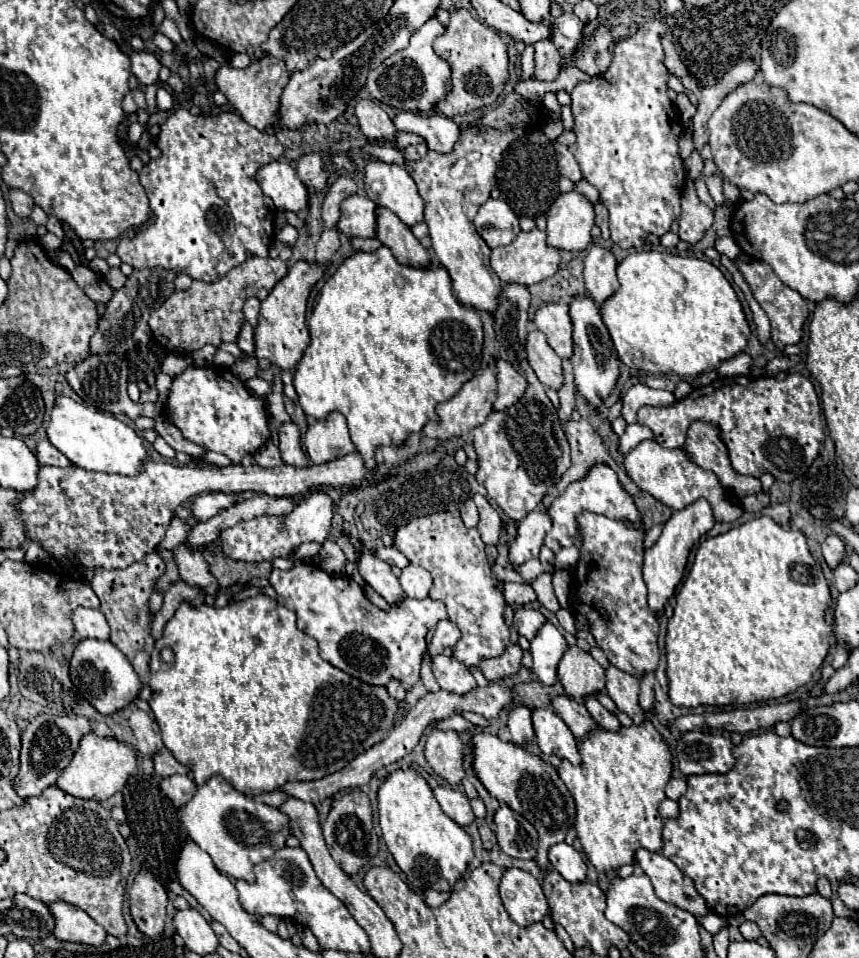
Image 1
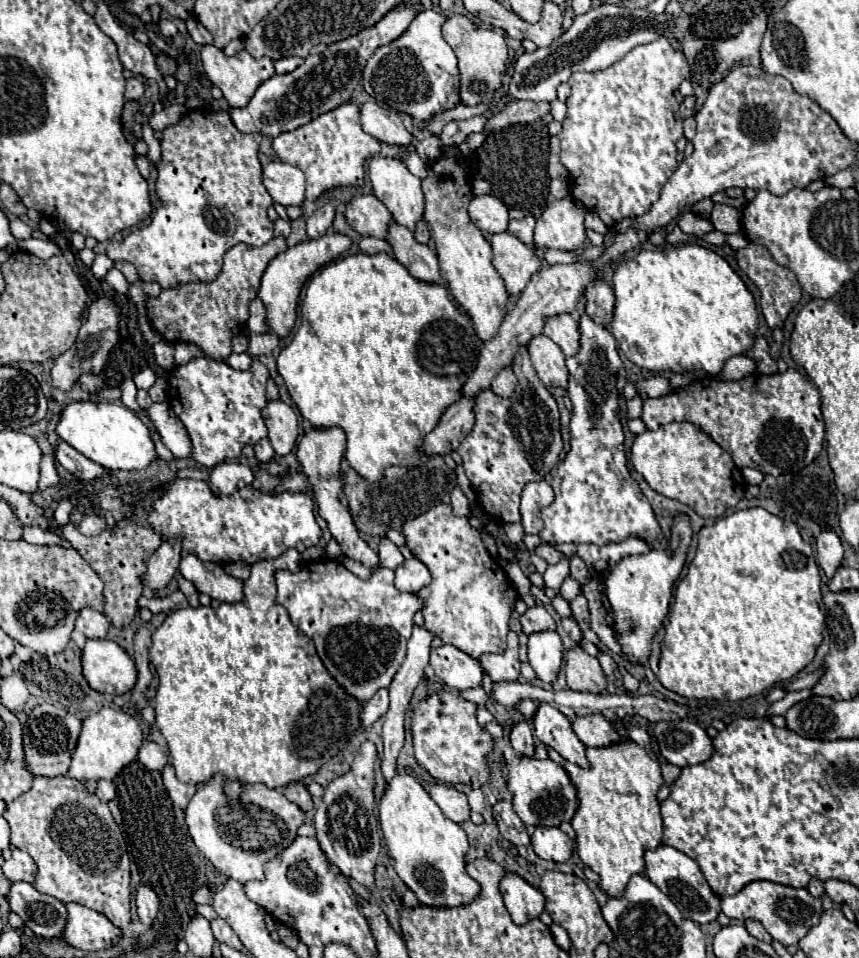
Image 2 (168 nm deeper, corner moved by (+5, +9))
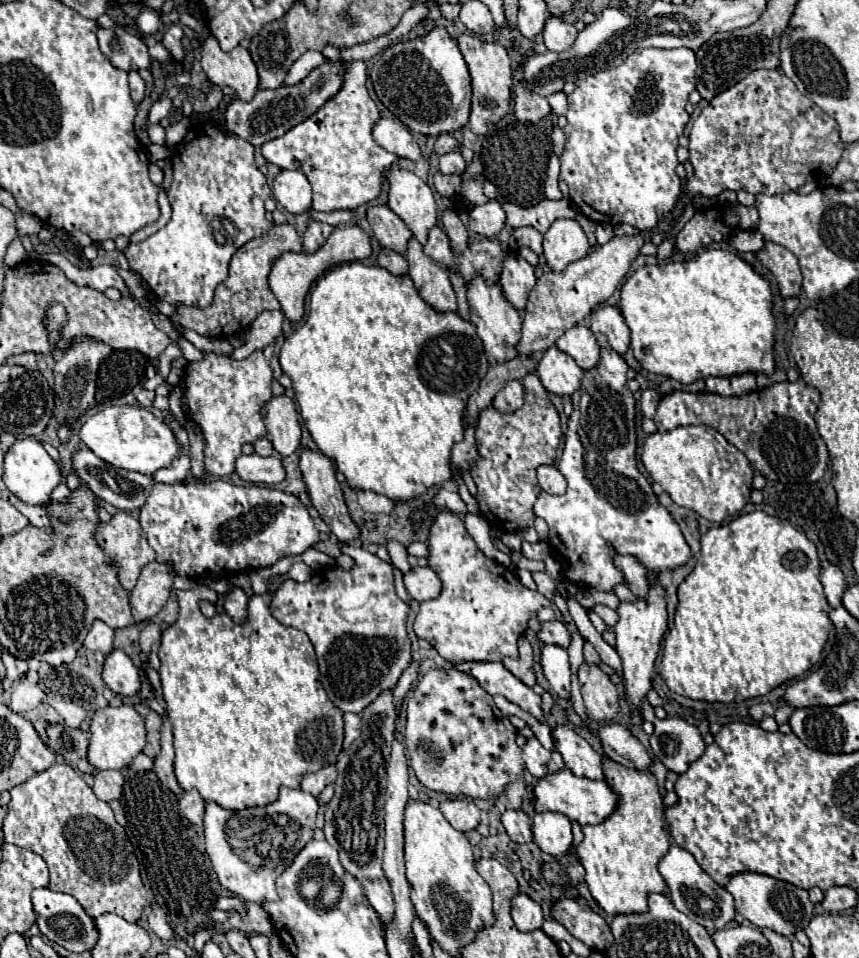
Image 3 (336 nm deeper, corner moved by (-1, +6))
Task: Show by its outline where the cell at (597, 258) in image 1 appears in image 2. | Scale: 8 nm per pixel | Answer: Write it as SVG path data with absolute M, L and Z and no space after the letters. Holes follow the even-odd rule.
M595 279L591 285L585 289L585 299L587 299L587 315L603 327L609 327L611 317L613 317L613 305L615 305L615 295L613 289L603 281Z

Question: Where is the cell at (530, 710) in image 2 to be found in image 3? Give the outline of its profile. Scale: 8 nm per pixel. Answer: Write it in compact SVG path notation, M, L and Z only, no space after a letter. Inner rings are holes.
M459 662L453 664L453 668L475 678L479 686L491 696L503 694L509 702L529 712L541 724L549 724L549 718L541 708L541 696L525 686L521 680L517 680L501 662Z

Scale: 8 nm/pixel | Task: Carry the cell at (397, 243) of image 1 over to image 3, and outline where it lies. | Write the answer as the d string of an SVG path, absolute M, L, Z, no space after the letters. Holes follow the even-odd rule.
M417 238L409 240L405 258L409 262L409 276L413 278L421 298L439 312L447 310L455 312L457 298L447 270L441 268L431 256L423 252L423 246L417 242Z

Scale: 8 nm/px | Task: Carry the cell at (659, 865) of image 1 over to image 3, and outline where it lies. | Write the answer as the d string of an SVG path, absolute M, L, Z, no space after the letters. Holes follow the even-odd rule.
M671 846L669 852L661 858L659 862L659 874L663 876L667 890L669 890L669 898L675 904L675 908L683 914L687 914L693 922L705 926L707 930L721 930L725 928L727 922L733 920L735 916L735 908L733 908L733 896L721 888L719 884L715 884L697 864L697 860L693 858L693 854L689 854L687 850L679 848L679 846Z

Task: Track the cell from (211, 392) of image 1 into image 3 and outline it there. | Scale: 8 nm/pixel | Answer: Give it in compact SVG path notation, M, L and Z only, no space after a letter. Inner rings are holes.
M255 350L245 360L233 360L205 352L203 360L189 362L185 368L185 398L187 416L193 420L205 438L205 470L209 474L225 476L235 470L235 460L243 454L243 444L267 436L267 428L261 418L261 408L273 398L271 394L273 372L267 364L263 350Z

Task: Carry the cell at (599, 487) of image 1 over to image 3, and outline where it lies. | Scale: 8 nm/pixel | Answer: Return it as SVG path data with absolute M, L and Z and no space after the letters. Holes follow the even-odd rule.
M601 348L601 358L595 368L585 370L579 388L579 420L569 418L569 428L565 432L563 454L559 462L559 472L567 480L567 492L563 496L539 494L533 512L535 516L545 518L549 524L549 546L557 562L563 566L567 580L581 588L599 588L611 592L615 584L623 582L623 574L611 564L609 554L615 550L619 554L637 556L653 574L659 574L665 568L683 566L689 558L689 546L673 520L673 516L657 502L657 496L651 490L647 478L637 470L635 448L635 398L627 388L627 362L611 348Z

